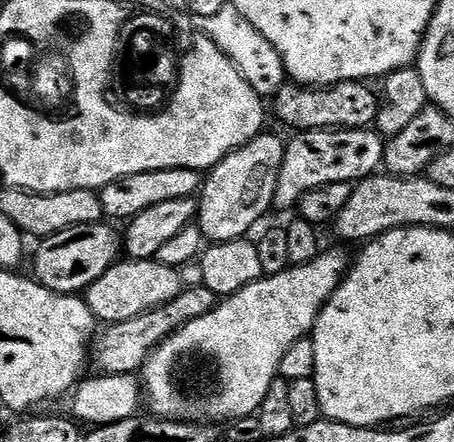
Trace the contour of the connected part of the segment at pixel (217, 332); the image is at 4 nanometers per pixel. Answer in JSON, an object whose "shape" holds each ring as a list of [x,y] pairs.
{"shape":[[[321,250],[319,257],[314,261],[292,265],[277,275],[262,278],[257,283],[250,284],[246,289],[217,302],[216,308],[210,313],[206,313],[206,317],[198,317],[198,321],[190,321],[190,325],[178,329],[161,347],[154,349],[154,353],[144,362],[142,368],[142,391],[146,396],[147,406],[148,403],[152,406],[151,414],[161,419],[173,419],[179,423],[195,423],[197,425],[221,425],[220,423],[226,422],[227,419],[244,419],[247,415],[248,418],[255,416],[270,389],[270,385],[278,378],[282,357],[286,357],[286,349],[290,349],[290,345],[294,345],[294,341],[311,336],[322,309],[327,305],[329,297],[338,289],[341,281],[344,280],[349,266],[349,256],[344,256],[340,251]]]}

